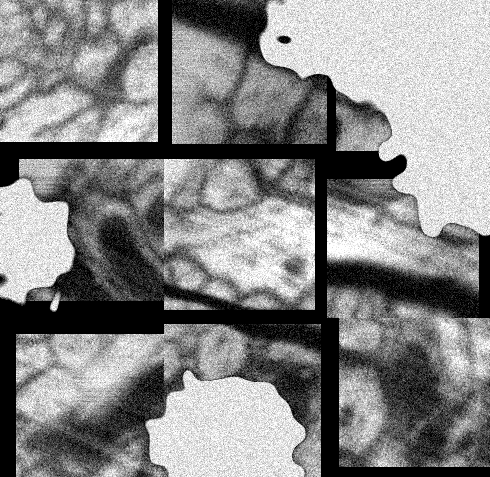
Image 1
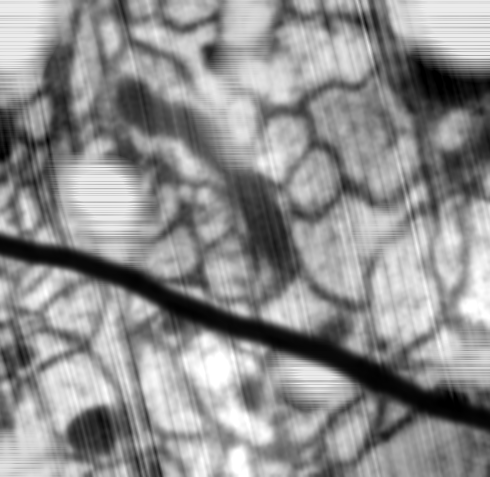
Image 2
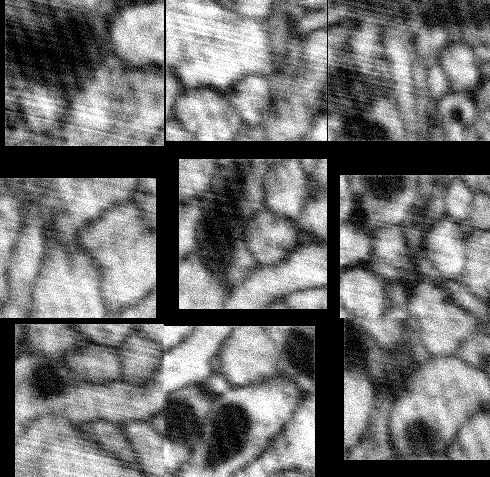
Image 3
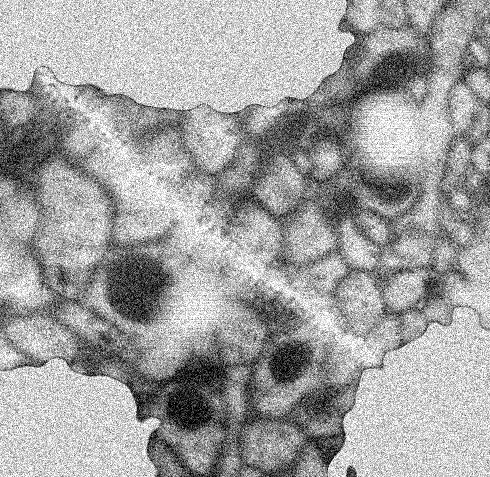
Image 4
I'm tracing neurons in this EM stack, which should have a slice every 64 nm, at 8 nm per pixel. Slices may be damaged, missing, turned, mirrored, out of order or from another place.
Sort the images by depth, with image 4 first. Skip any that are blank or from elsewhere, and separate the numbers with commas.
4, 2, 3, 1

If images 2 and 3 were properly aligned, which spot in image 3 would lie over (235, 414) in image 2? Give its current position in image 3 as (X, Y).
(249, 445)

